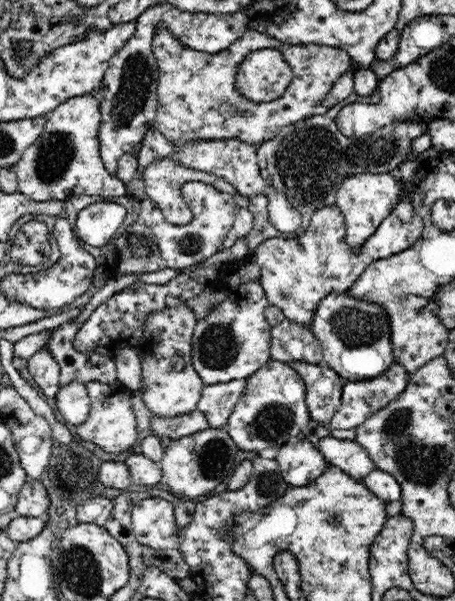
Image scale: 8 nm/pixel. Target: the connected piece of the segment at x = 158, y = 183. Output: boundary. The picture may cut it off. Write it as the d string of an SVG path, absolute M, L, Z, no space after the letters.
M168 157L153 160L147 167L145 167L143 177L146 194L148 195L147 198L152 200L152 202L155 202L156 205L158 205L158 208L163 212L165 220L169 224L174 225L189 224L194 218L189 204L183 199L181 188L184 183L200 181L206 184L211 184L220 192L226 192L232 195L237 193L236 187L234 187L233 184L230 184L225 178L212 174L205 174L196 169L184 168L178 163L178 161L176 161L176 159L168 159Z

